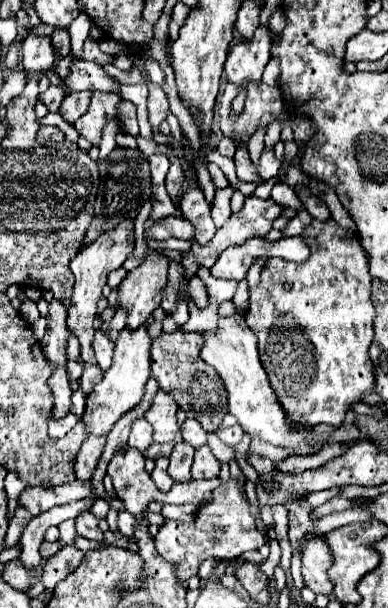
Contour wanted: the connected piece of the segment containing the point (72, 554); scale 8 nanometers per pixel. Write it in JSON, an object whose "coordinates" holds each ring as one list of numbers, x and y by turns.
{"coordinates":[[63,546,55,556,51,556,43,570,41,570,41,584,45,590,53,590,57,582,67,578,83,560,83,552,77,550,75,546]]}

